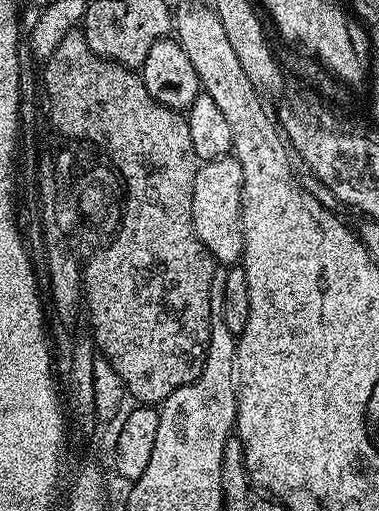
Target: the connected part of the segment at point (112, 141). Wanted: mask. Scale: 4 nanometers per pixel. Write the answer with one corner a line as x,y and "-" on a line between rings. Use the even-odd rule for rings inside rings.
74,30
65,34
55,49
49,52
41,71
41,88
47,91
46,103
53,109
55,123
63,131
69,132
74,136
90,137
91,140
99,141
102,149
110,153
117,162
119,168
123,168
123,176
127,176
127,184
131,184
131,204
128,207
127,223
124,225
122,235
116,242
115,247
109,252
103,252
95,260
93,278
85,284
85,312
91,315
91,328
95,331
93,344
96,349
101,351
102,359
110,362
113,370
117,372
123,383
126,395
131,396
143,406
162,405
173,390
193,382
201,374
203,363
207,357
207,347
209,346
209,334
211,333
211,287
213,286
213,274
217,267
217,262
209,254
209,250
200,242
193,226
193,182
197,178
197,170
201,161
193,150
193,137
189,135
189,122
182,111
166,108
151,97
149,90
145,90
142,75
134,68
127,68
123,64
118,64
112,60
102,60
85,42
82,31

